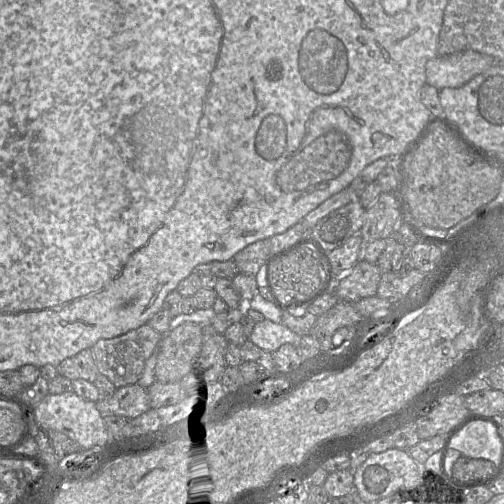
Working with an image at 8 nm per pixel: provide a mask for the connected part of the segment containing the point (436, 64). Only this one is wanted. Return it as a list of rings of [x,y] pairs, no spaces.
[[[473,50],[438,56],[426,63],[426,83],[439,91],[459,88],[499,63],[496,58]]]

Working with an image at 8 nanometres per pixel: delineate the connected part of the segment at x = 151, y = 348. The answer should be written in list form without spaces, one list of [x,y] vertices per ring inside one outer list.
[[[149,324],[110,339],[100,339],[93,345],[92,353],[99,373],[107,377],[116,388],[136,384],[140,379],[145,363],[159,347],[162,335]]]

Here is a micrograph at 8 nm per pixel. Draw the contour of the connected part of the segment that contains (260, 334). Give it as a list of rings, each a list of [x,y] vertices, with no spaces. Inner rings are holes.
[[[264,319],[256,323],[250,335],[250,341],[259,348],[273,353],[286,343],[293,344],[298,348],[300,337],[283,323],[274,323]]]

